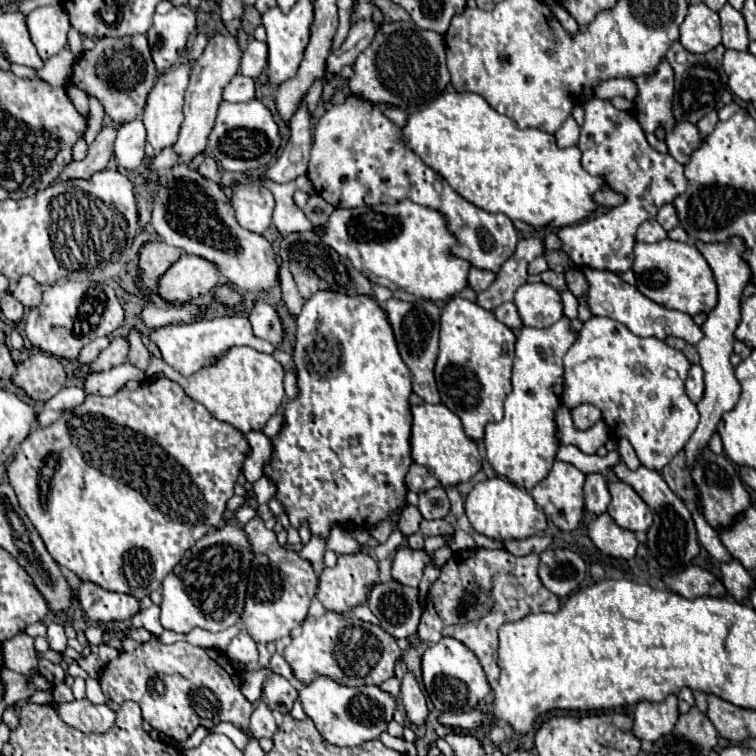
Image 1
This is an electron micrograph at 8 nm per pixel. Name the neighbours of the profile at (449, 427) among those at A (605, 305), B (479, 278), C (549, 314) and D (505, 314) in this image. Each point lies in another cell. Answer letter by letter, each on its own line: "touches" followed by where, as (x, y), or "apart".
A: apart
B: apart
C: apart
D: apart

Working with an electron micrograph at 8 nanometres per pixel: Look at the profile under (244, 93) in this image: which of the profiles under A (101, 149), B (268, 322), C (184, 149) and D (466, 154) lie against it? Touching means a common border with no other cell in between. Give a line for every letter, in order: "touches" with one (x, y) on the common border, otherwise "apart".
A: apart
B: apart
C: touches (227, 84)
D: apart

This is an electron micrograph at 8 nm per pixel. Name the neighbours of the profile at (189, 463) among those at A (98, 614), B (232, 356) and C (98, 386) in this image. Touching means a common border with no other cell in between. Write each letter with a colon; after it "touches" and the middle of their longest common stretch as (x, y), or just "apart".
A: touches (111, 590)
B: touches (197, 402)
C: touches (104, 395)

